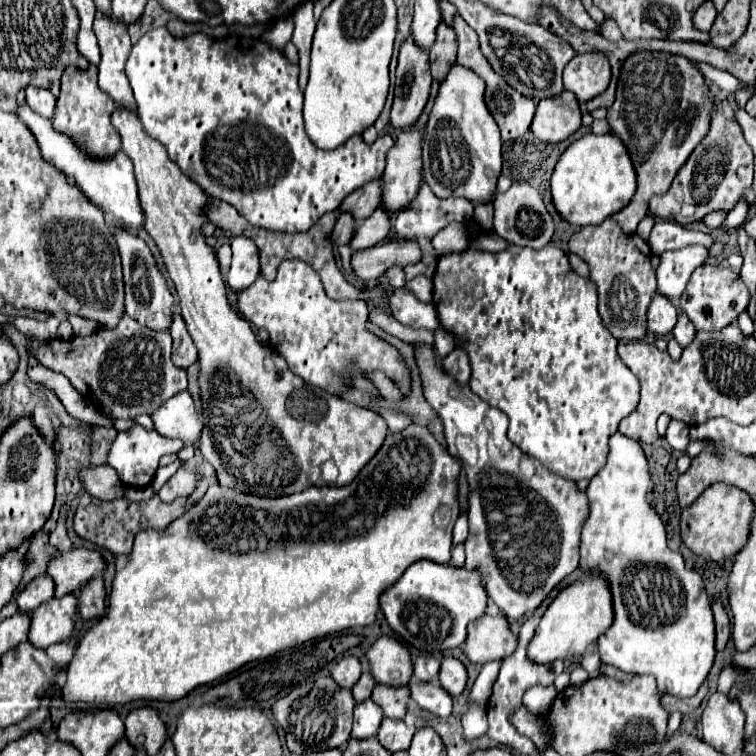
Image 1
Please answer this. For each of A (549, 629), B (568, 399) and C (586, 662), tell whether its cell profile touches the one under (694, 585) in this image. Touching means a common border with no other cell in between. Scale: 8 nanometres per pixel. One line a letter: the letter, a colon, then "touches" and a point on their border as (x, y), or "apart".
A: touches (610, 600)
B: touches (606, 457)
C: touches (598, 654)

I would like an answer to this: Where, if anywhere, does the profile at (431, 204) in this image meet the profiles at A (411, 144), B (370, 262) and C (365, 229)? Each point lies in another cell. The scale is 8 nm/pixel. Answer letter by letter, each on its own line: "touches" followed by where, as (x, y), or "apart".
A: touches (409, 202)
B: touches (412, 240)
C: touches (391, 224)

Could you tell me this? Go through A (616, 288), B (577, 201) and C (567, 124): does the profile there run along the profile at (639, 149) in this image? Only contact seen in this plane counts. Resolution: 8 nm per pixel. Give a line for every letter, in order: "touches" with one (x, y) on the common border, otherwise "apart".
A: touches (621, 226)
B: touches (632, 166)
C: apart

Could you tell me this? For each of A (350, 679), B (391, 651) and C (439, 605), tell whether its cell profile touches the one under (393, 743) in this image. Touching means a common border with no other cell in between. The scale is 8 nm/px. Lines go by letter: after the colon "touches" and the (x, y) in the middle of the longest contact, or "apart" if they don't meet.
A: apart
B: apart
C: apart

